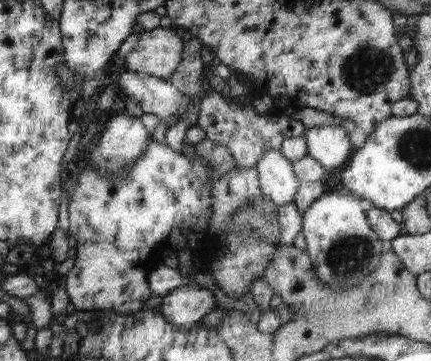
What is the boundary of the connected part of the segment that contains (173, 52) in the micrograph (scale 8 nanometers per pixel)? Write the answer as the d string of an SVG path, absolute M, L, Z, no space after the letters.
M174 27L156 28L150 31L140 31L138 44L132 52L126 54L126 68L131 72L138 72L146 76L157 77L163 80L172 79L183 63L183 56L186 49L187 36L180 36Z

